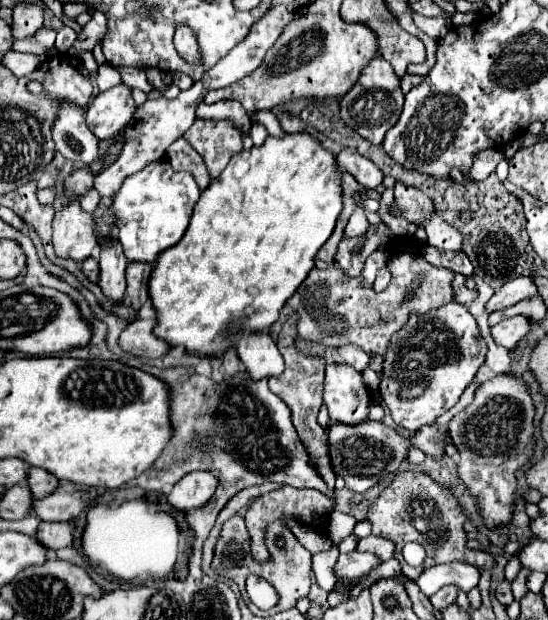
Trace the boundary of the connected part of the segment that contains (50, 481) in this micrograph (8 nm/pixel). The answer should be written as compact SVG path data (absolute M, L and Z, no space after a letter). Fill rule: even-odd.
M38 467L28 469L26 483L28 483L34 499L42 499L42 497L50 495L58 487L58 479L54 479L54 475L50 475L48 471L42 471Z

